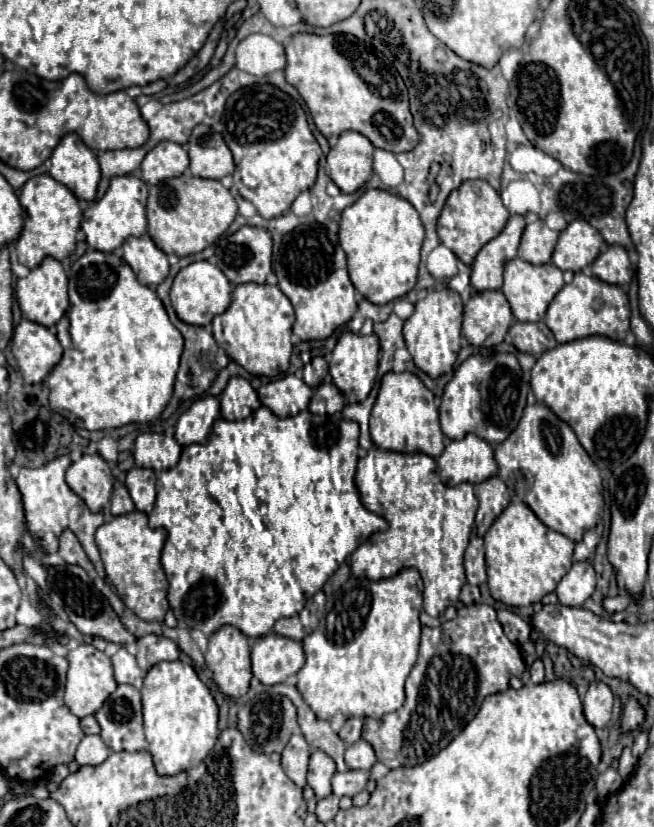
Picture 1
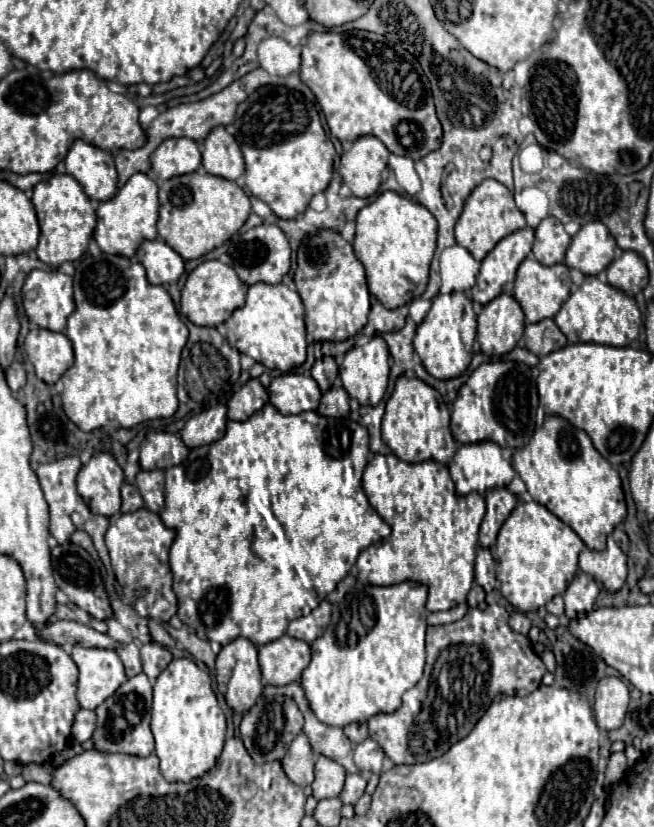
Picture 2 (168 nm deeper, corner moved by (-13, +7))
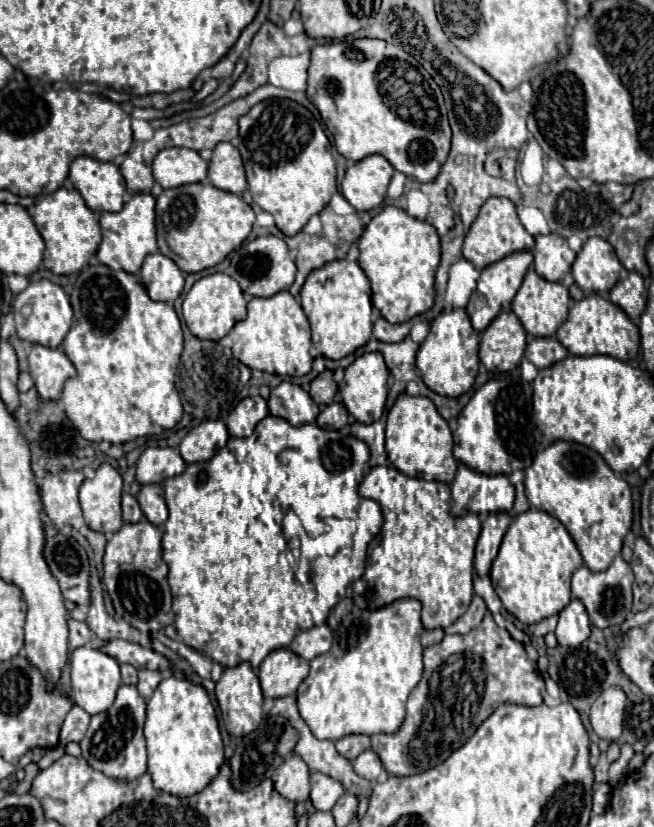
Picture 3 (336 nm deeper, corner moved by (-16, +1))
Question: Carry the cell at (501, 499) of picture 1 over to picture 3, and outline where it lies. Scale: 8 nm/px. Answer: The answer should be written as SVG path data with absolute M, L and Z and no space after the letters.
M494 512L488 514L482 522L482 532L476 544L476 558L474 558L474 568L480 576L490 572L490 564L498 554L500 542L504 538L506 528L510 526L512 518L508 512Z

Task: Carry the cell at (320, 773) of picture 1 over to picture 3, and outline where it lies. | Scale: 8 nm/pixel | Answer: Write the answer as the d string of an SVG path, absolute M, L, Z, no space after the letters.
M312 772L310 782L312 782L310 800L316 810L332 810L332 806L344 794L344 786L340 786L340 782L336 782L334 778L328 778L326 774Z

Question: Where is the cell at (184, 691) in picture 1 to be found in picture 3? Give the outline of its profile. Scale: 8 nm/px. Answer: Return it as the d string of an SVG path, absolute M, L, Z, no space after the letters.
M168 676L154 690L144 726L148 746L148 772L158 790L174 796L192 796L208 786L224 762L224 744L216 710L204 686L184 676Z

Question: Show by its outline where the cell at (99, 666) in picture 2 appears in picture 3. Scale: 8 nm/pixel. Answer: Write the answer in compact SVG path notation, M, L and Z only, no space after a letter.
M82 646L82 648L74 650L70 666L72 666L72 700L80 708L84 708L88 714L100 714L100 712L108 710L116 698L120 684L122 684L117 660L110 658L102 650Z

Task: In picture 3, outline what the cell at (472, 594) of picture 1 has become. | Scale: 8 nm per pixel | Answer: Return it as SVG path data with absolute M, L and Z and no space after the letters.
M474 596L470 608L468 608L452 626L448 626L444 632L446 632L446 634L466 634L466 632L470 632L472 628L476 628L476 626L482 622L486 610L488 610L488 608L486 608L484 600L482 600L480 596Z

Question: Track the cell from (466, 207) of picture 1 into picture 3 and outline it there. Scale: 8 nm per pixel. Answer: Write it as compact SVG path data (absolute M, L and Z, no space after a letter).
M492 196L484 202L478 218L472 222L472 226L464 238L462 256L466 260L470 260L476 266L476 270L482 270L488 264L502 260L504 256L508 256L516 250L532 250L532 248L534 248L534 236L530 236L524 230L524 226L520 224L518 214L516 214L516 206L508 198Z

